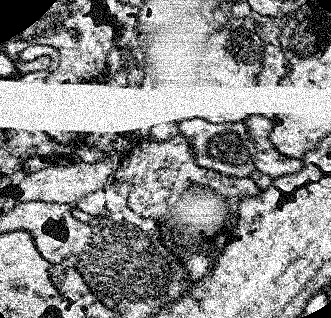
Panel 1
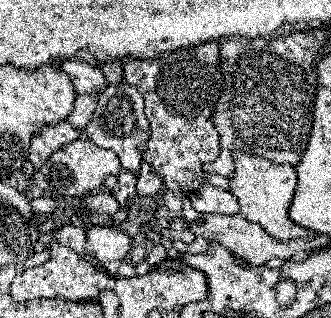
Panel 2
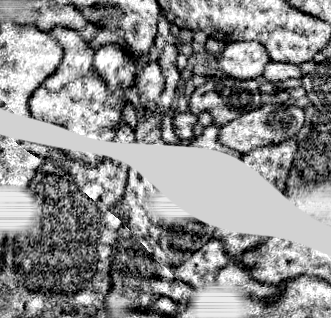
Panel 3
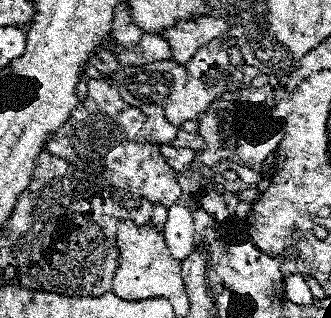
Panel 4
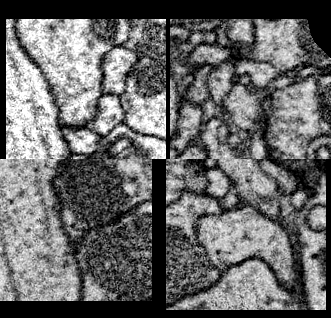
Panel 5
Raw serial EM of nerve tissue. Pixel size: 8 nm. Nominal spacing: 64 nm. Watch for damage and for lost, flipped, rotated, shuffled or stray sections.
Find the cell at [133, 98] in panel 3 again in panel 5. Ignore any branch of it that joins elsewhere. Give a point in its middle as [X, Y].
[219, 185]

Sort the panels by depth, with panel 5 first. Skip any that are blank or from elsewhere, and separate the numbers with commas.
5, 1, 2, 4, 3

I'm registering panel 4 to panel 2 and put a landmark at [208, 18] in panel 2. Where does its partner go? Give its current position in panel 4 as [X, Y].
[29, 138]

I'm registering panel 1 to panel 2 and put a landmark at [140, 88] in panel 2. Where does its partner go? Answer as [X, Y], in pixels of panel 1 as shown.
[233, 184]

